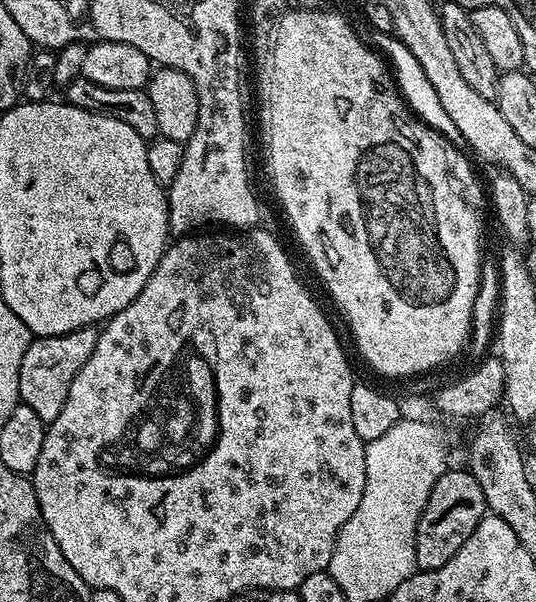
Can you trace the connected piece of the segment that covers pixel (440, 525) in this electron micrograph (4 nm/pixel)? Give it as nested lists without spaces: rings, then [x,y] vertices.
[[[449,468],[442,476],[438,476],[438,484],[430,488],[430,500],[426,500],[426,508],[418,520],[416,529],[416,565],[420,570],[442,568],[446,560],[466,544],[470,532],[478,528],[488,506],[482,494],[481,485],[468,468],[455,470]]]

